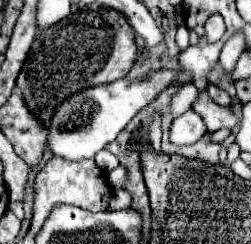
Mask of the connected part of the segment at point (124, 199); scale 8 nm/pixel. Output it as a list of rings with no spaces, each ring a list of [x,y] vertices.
[[[124,188],[112,190],[112,196],[110,196],[110,210],[122,210],[122,208],[128,208],[130,202],[132,202],[130,192],[126,192]]]

